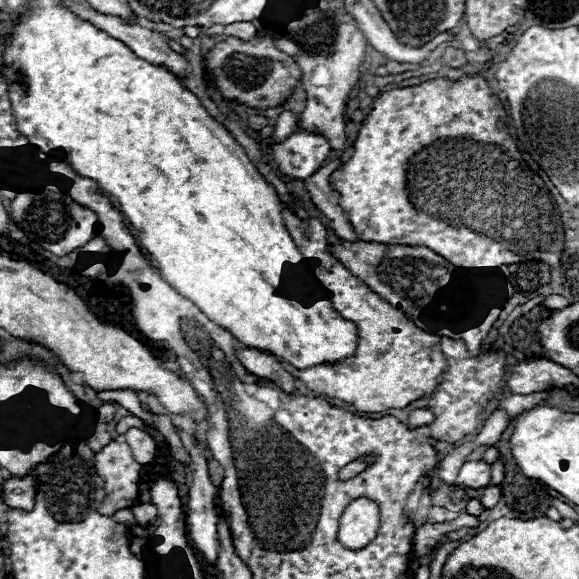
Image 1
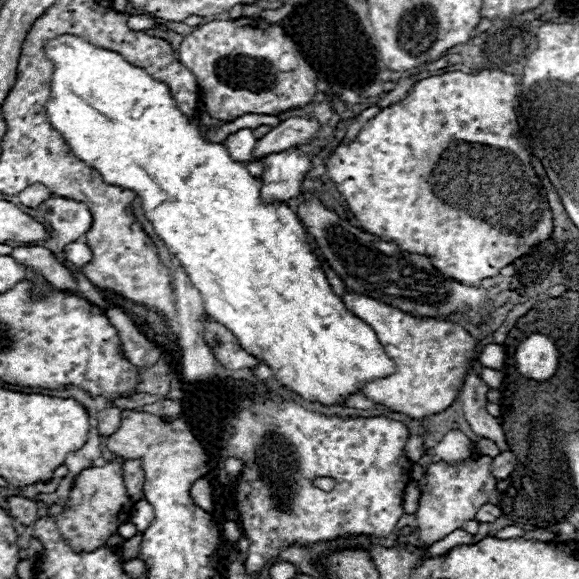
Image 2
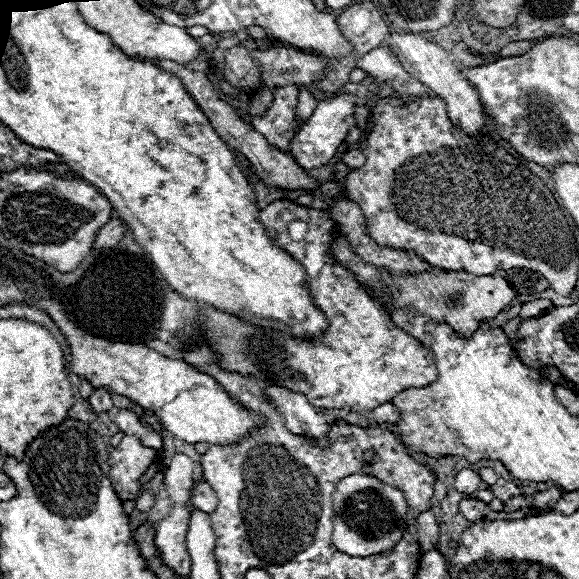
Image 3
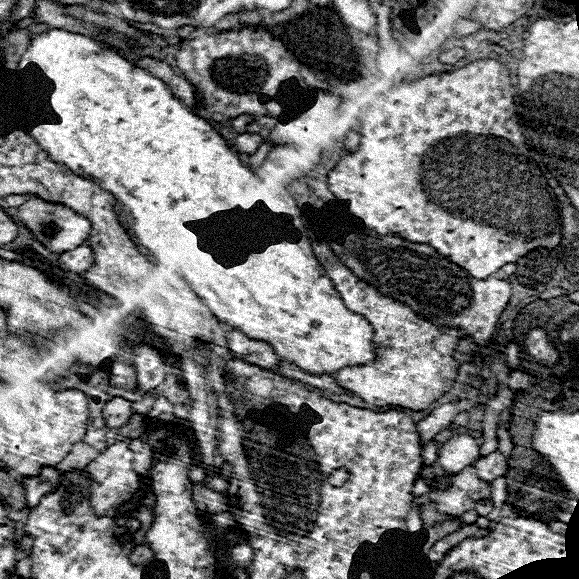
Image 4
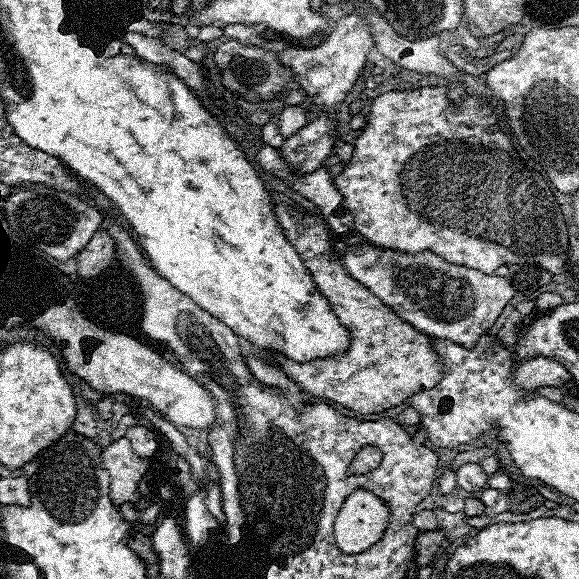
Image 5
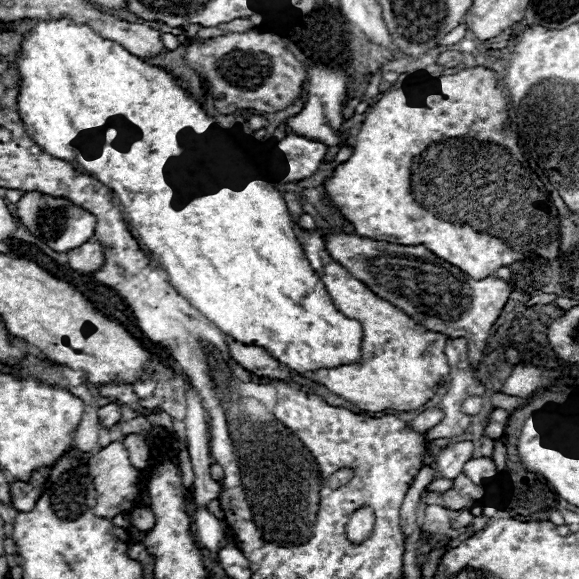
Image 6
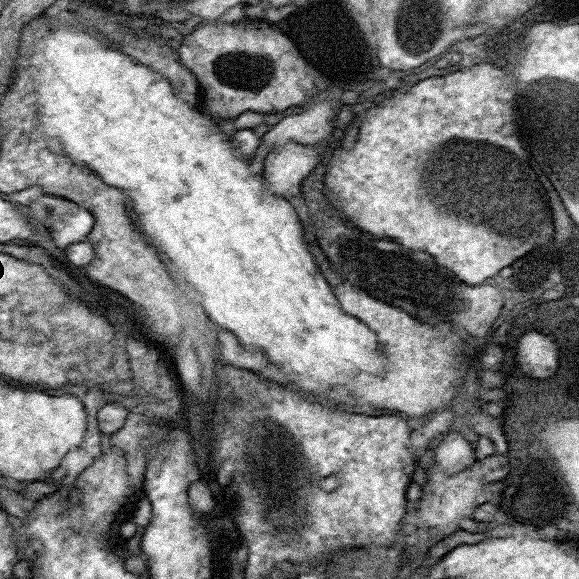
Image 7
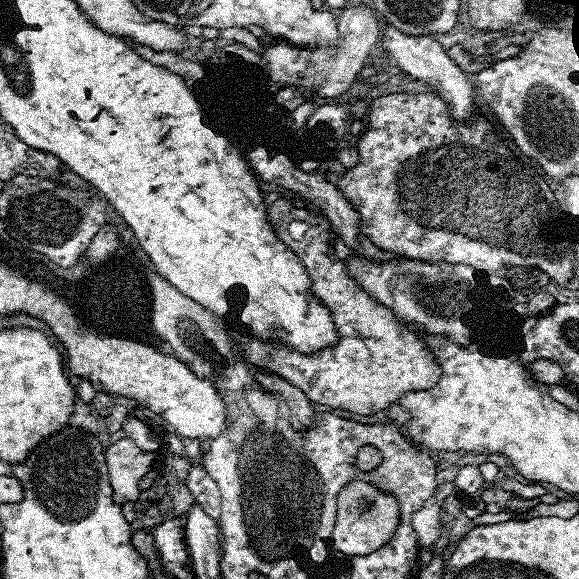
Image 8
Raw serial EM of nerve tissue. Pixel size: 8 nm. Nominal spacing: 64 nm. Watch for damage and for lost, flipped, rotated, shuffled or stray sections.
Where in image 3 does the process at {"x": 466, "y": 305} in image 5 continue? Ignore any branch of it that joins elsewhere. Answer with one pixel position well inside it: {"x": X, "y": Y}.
{"x": 465, "y": 302}

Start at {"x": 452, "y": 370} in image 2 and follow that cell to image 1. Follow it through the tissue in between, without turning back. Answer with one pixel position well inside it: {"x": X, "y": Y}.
{"x": 397, "y": 363}

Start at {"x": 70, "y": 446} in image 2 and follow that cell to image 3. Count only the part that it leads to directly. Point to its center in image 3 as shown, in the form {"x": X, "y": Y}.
{"x": 9, "y": 379}

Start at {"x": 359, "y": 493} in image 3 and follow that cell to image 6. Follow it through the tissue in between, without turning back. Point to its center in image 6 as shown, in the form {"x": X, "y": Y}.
{"x": 359, "y": 527}

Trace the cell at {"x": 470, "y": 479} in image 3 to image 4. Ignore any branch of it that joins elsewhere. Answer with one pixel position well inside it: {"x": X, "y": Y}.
{"x": 496, "y": 466}

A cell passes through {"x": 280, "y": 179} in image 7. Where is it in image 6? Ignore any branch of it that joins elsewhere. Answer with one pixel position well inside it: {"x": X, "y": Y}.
{"x": 296, "y": 158}

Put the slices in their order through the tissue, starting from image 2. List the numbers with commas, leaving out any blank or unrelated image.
2, 7, 4, 6, 1, 5, 8, 3

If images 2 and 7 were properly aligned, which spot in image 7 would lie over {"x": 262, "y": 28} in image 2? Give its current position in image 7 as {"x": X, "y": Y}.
{"x": 262, "y": 28}

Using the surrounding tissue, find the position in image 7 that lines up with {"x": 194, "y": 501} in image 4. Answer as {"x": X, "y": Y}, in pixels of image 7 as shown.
{"x": 189, "y": 505}

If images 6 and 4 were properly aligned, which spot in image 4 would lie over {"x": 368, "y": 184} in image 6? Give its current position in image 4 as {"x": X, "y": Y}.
{"x": 373, "y": 180}

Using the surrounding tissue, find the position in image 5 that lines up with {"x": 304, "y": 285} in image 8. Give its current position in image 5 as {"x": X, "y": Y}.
{"x": 304, "y": 285}

